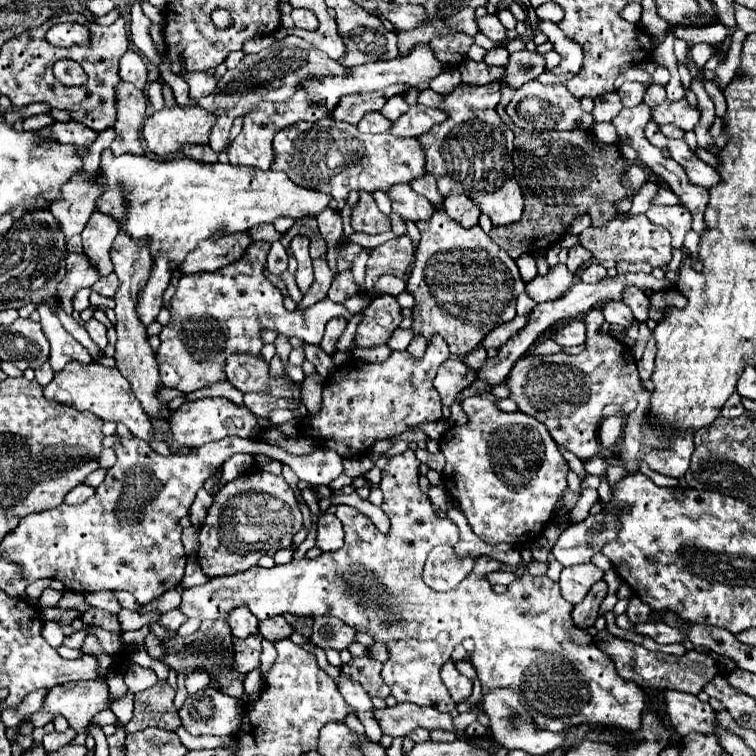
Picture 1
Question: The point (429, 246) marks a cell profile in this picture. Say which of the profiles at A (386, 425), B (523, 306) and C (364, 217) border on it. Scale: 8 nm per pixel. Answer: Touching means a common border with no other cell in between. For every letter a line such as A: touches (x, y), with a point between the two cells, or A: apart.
A: touches (443, 339)
B: touches (516, 301)
C: apart

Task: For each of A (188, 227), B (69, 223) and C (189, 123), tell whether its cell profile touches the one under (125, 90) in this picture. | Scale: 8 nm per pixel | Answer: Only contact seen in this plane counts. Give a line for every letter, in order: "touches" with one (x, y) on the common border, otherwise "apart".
A: touches (125, 152)
B: touches (115, 137)
C: touches (143, 124)

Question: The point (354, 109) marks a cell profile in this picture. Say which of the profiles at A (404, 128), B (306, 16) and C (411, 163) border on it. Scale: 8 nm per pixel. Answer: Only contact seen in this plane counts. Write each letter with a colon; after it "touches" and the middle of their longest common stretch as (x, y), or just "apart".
A: apart
B: apart
C: touches (342, 120)

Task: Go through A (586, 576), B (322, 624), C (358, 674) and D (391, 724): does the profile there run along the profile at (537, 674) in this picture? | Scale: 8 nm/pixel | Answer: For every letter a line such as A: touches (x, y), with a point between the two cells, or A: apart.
A: touches (562, 595)
B: touches (336, 618)
C: touches (384, 680)
D: touches (423, 706)

